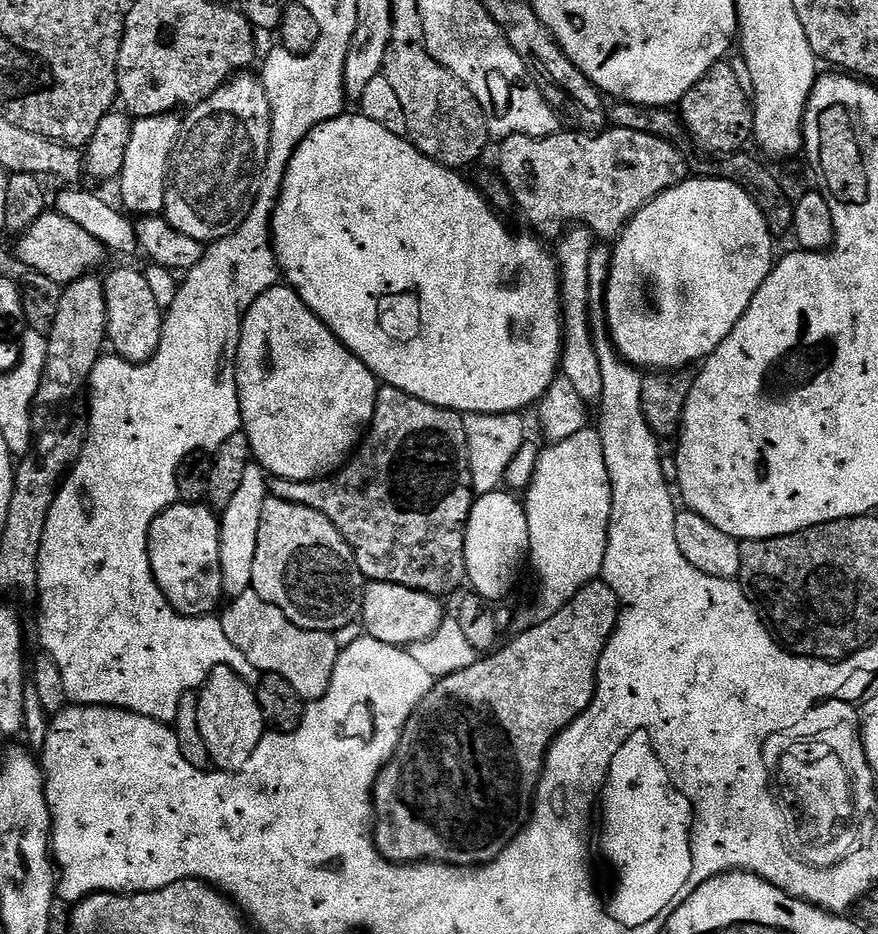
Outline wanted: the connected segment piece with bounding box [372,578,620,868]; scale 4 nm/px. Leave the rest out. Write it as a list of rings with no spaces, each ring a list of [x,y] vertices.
[[[597,578],[589,582],[582,590],[578,590],[578,594],[574,594],[574,598],[570,598],[570,602],[566,602],[557,610],[553,612],[550,618],[546,618],[541,624],[534,624],[532,627],[527,628],[524,632],[513,635],[513,640],[503,648],[497,647],[491,654],[481,655],[473,664],[466,666],[466,670],[458,670],[449,676],[439,677],[433,683],[430,694],[426,694],[426,698],[420,700],[420,705],[415,708],[410,714],[410,718],[404,727],[404,733],[400,736],[399,740],[395,741],[394,751],[389,755],[388,764],[380,771],[380,777],[376,780],[376,787],[372,790],[372,798],[374,801],[374,839],[376,848],[382,853],[387,860],[391,860],[394,864],[419,864],[421,862],[435,862],[437,864],[457,864],[459,868],[474,868],[478,864],[489,864],[492,860],[497,860],[498,857],[505,852],[516,835],[523,830],[528,824],[528,819],[532,817],[532,809],[534,807],[534,797],[536,795],[536,787],[540,785],[540,776],[544,773],[544,759],[548,756],[548,750],[552,747],[556,737],[561,732],[566,731],[579,716],[584,713],[592,704],[592,695],[596,692],[596,671],[598,670],[598,662],[604,653],[604,647],[608,645],[608,640],[612,637],[612,633],[616,631],[616,624],[620,621],[620,599],[618,594],[614,594],[614,590],[603,578]]]

